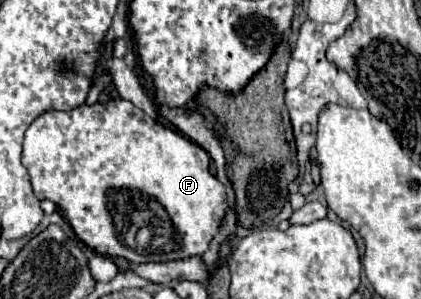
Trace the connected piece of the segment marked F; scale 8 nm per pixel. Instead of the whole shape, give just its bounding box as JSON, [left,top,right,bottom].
[23,98,227,264]

